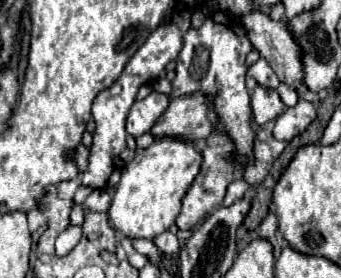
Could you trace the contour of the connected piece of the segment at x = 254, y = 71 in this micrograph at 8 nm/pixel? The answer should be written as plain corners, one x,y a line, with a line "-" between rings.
259,58
247,70
247,90
253,90
257,86
263,86
263,88
277,88
279,86
279,80
277,80
275,72
271,70
271,66
263,58

